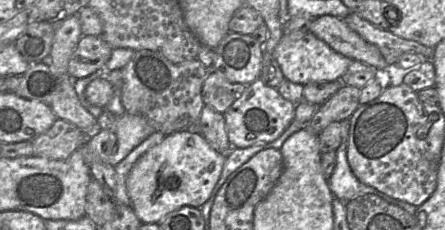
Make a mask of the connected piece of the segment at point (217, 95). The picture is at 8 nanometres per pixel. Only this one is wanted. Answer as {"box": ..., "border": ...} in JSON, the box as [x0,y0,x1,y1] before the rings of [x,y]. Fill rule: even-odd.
{"box":[202,68,246,114],"border":[[[211,68],[202,87],[202,99],[205,105],[224,114],[240,98],[246,87],[242,83],[230,82],[221,72]]]}

